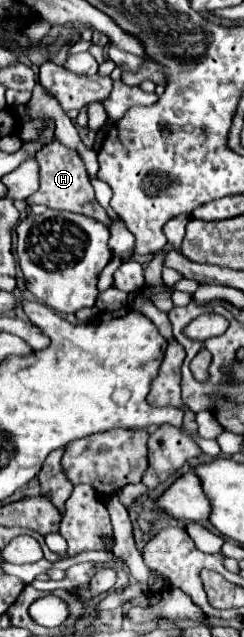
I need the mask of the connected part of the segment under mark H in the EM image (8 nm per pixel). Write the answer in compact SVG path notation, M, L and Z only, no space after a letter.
M50 140L38 154L36 154L36 162L40 164L40 188L36 194L32 194L26 202L28 204L44 204L52 210L68 210L68 212L76 212L88 218L94 218L102 224L108 224L108 228L112 226L112 220L106 216L104 208L98 204L96 196L94 196L94 188L90 184L90 178L86 174L86 168L80 160L80 156L74 150L68 150L64 144Z

